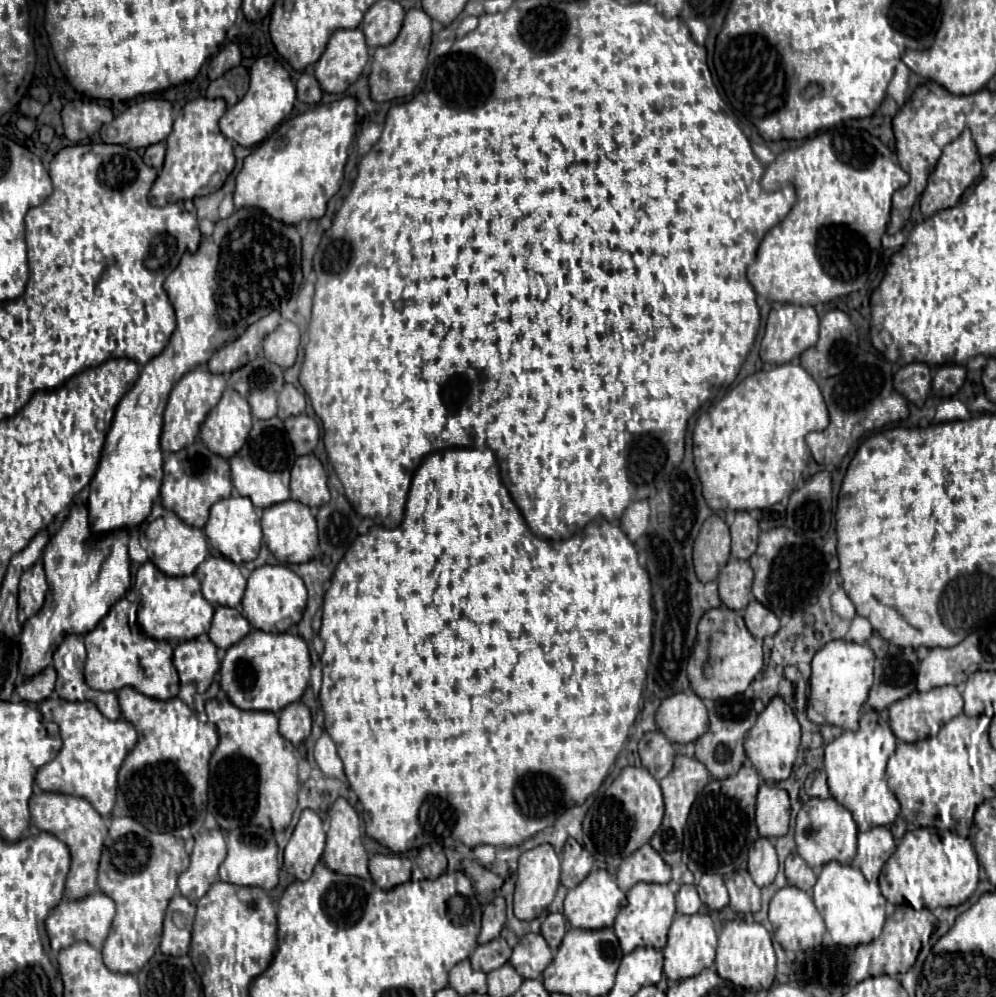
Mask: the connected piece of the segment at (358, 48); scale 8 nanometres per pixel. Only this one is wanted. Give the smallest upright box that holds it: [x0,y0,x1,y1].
[314,28,368,94]

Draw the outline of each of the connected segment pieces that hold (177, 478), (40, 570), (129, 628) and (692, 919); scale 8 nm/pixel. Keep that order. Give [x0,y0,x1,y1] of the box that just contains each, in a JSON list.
[[160,440,232,528],[18,562,48,622],[84,598,180,700],[664,914,718,980]]

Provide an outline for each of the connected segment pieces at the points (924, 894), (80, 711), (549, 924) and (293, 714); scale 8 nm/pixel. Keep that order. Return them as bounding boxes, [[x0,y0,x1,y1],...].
[[880,828,980,910],[36,696,138,816],[542,914,566,952],[280,700,312,746]]

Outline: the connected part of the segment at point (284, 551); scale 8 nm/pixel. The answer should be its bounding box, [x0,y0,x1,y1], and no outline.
[262,500,318,564]

